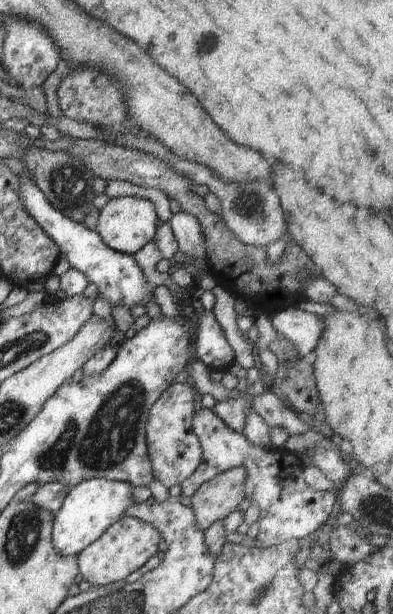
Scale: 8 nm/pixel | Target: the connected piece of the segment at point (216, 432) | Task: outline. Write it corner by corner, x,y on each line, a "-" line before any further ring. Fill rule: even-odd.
203,408
195,411
193,416
193,431
201,444
202,456
198,468
181,484
181,498
187,500
197,488
206,481
209,481
217,474
227,470
244,467
247,479
245,480
245,498
251,498
252,504
260,508
259,533
256,537
255,546
258,548
279,545
288,542
290,539
308,541
308,536
313,534
321,524
324,524
332,512
332,506
337,499
335,491
315,491
304,481
303,462
295,453
288,452
282,448
263,449
253,445
241,432
232,430
212,409

